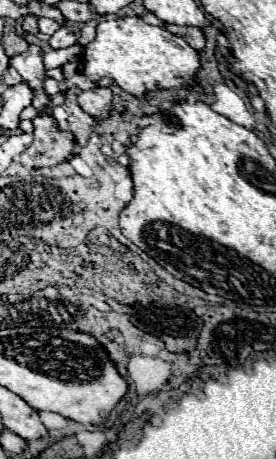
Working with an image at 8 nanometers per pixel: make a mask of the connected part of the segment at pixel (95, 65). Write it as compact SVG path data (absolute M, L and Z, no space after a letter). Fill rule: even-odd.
M111 17L97 25L97 37L83 51L83 73L91 81L109 77L123 91L137 99L149 99L149 91L189 89L203 93L195 81L201 67L199 53L181 37L145 23L141 17Z

